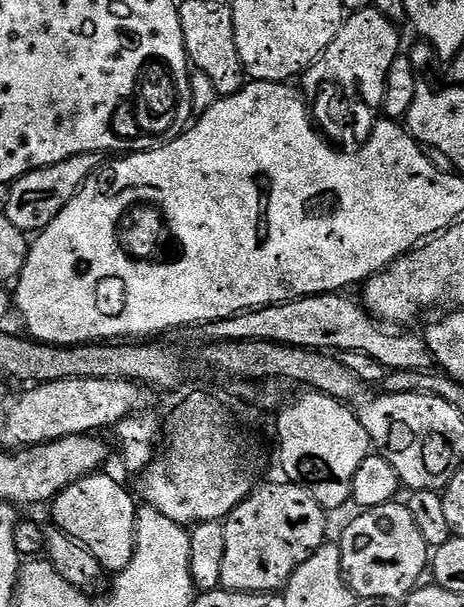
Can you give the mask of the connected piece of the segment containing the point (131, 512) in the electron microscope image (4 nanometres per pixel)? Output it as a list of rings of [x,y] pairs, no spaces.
[[[91,474],[66,486],[51,501],[51,518],[56,527],[76,540],[98,560],[105,573],[122,572],[136,552],[138,504],[112,476]]]

